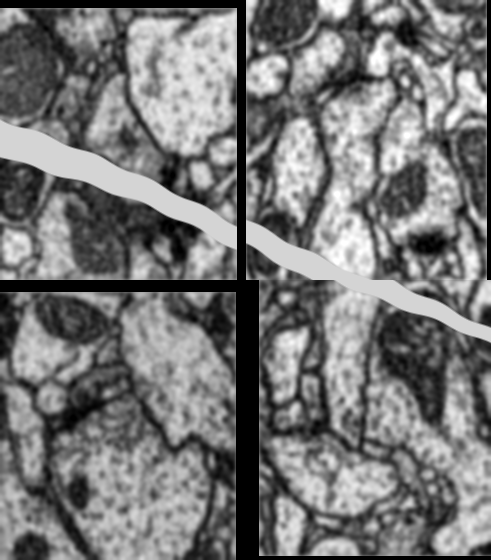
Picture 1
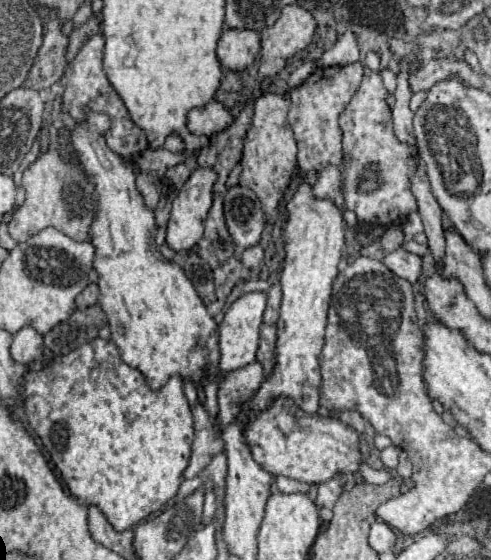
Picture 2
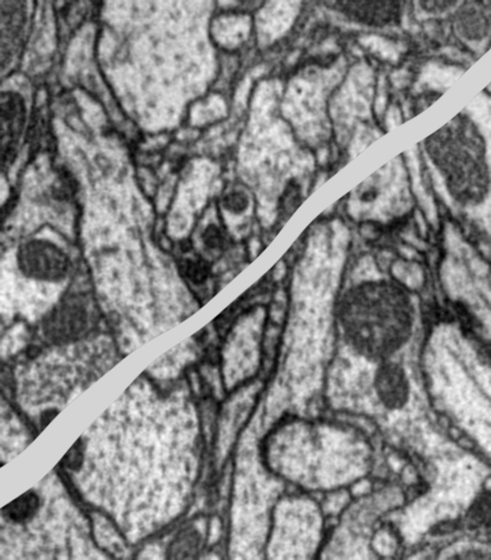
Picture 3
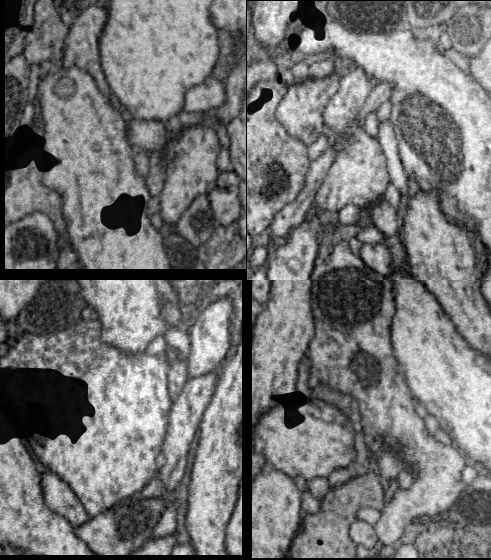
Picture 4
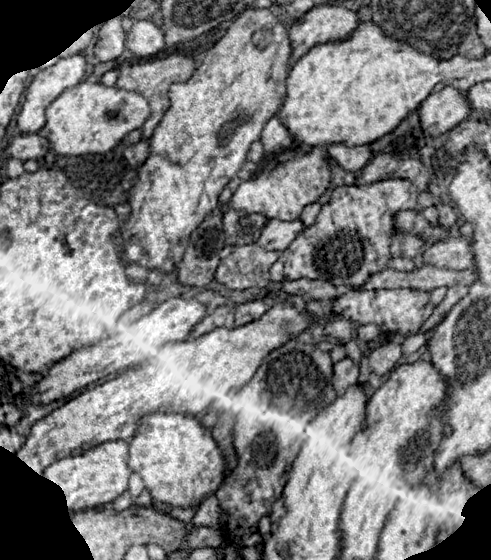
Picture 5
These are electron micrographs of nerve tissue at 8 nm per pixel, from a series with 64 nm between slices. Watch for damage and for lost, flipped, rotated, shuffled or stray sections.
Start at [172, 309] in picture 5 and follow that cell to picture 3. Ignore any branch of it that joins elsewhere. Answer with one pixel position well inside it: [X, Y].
[240, 359]

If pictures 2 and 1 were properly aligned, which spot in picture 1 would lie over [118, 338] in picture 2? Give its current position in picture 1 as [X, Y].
[139, 391]

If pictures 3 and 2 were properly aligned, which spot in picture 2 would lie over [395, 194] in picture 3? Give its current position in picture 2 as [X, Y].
[389, 187]

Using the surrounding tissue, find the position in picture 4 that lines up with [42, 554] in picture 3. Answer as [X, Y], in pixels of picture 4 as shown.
[2, 521]

